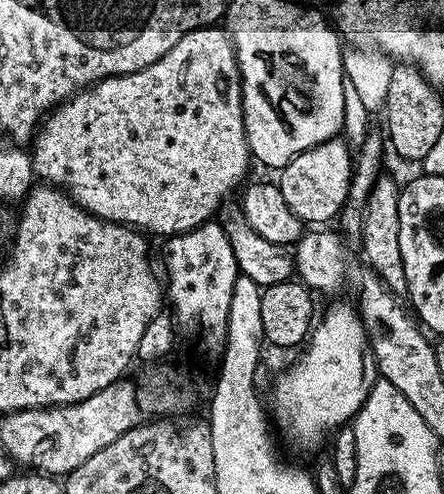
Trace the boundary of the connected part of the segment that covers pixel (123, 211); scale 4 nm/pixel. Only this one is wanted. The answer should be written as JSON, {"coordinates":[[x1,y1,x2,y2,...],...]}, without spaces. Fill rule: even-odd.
{"coordinates":[[221,27,196,29,183,35,183,39,179,39,179,43,175,43,175,47,171,47,171,51,163,55,163,59,151,63,151,67,143,67,139,71,129,73,126,77,108,77,98,85,83,89,80,93,74,93,68,101,57,106,48,120,38,128,31,145,31,156,33,172,42,182,60,187,73,198,76,205,105,221,113,221,116,225,127,225,130,229,144,231,149,235,158,233,162,239,176,237,179,233,190,233,192,229,204,225,222,205,226,204,228,197,225,196,237,184,240,186,246,180,244,177,249,173,249,161,251,162,241,106,241,72,237,66,233,41,228,32]]}

